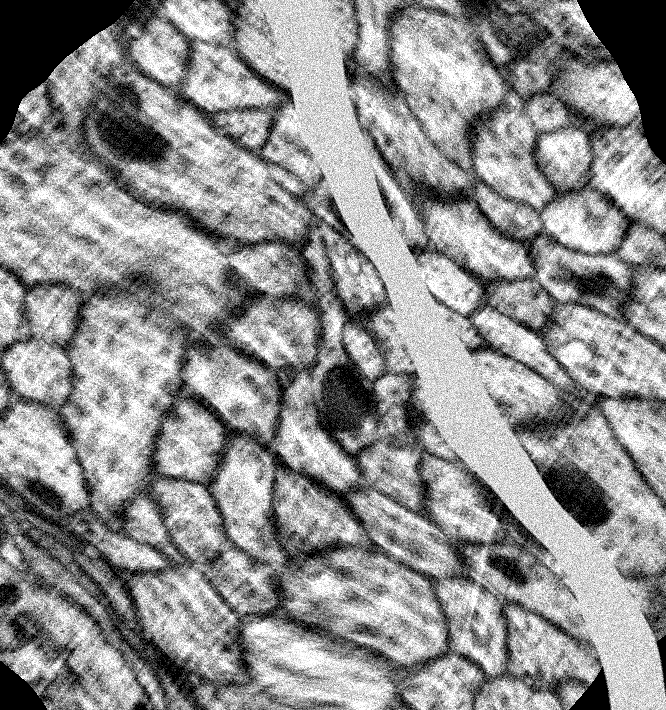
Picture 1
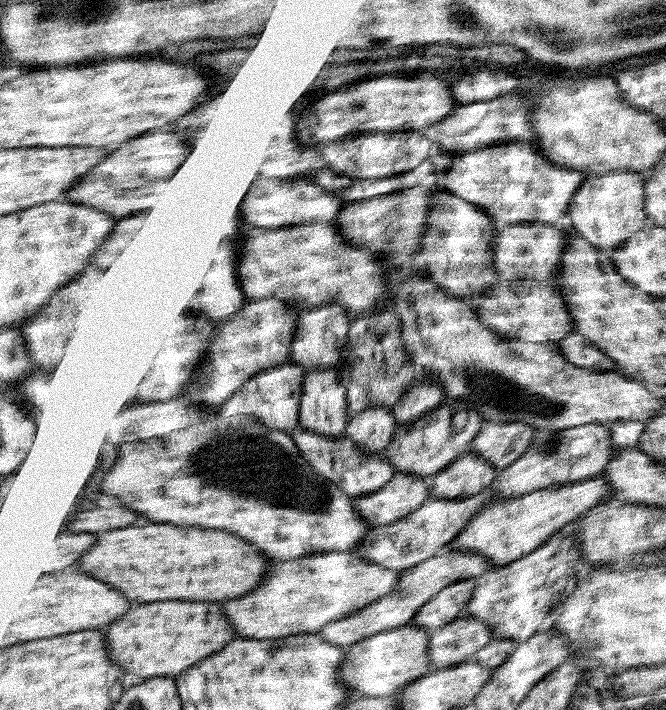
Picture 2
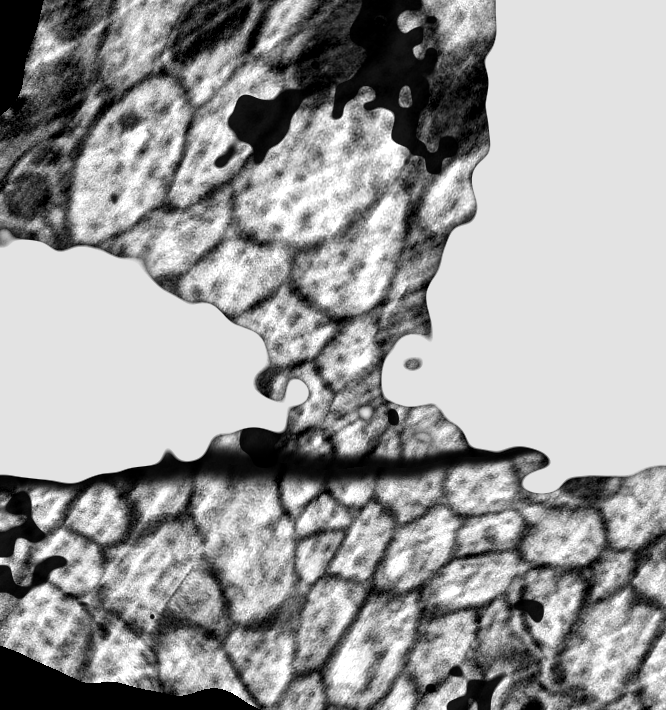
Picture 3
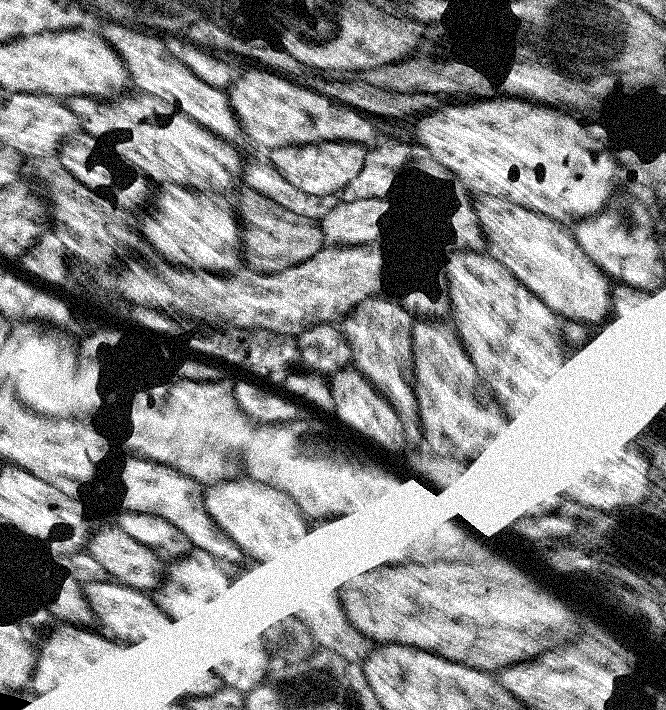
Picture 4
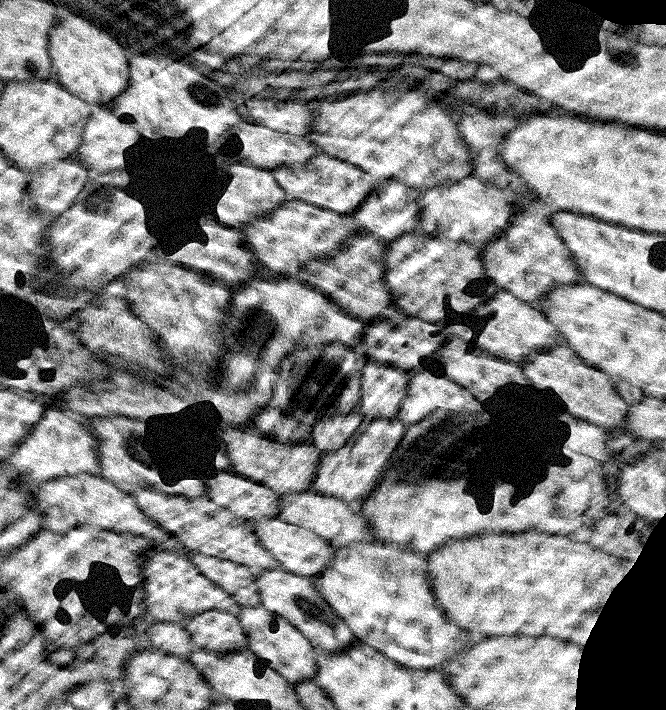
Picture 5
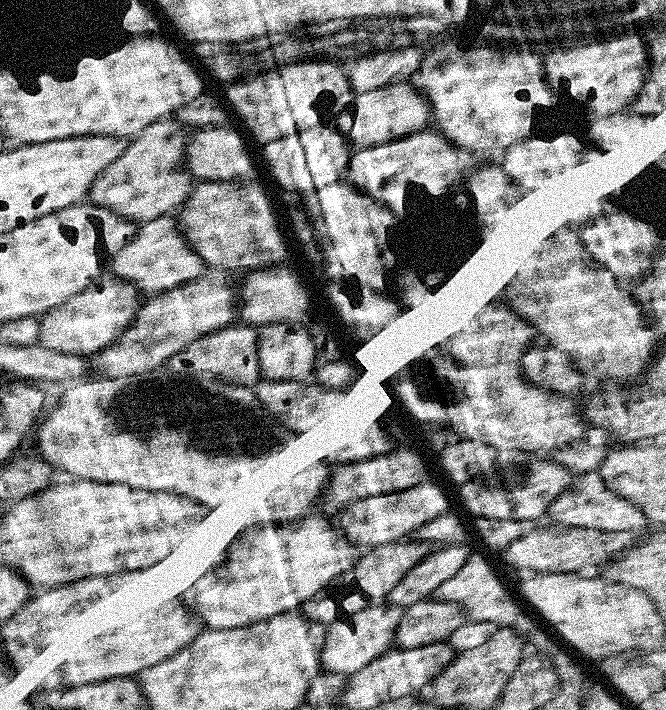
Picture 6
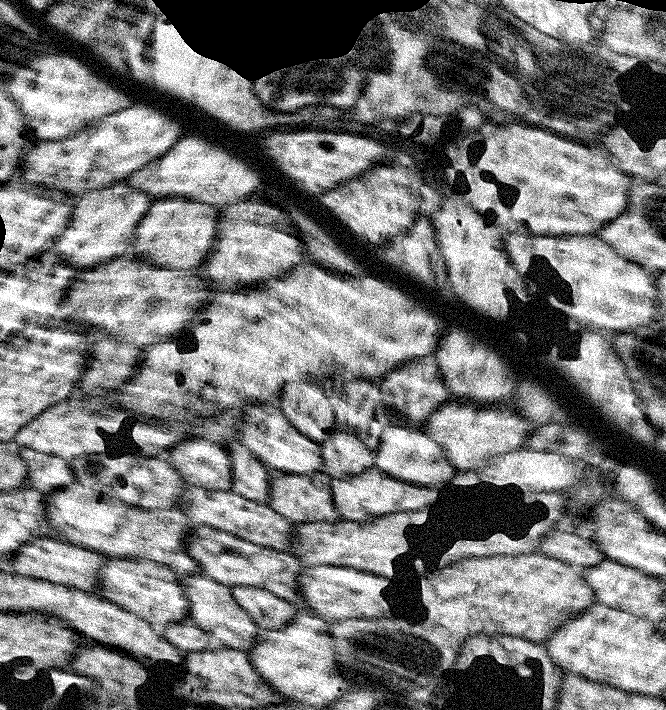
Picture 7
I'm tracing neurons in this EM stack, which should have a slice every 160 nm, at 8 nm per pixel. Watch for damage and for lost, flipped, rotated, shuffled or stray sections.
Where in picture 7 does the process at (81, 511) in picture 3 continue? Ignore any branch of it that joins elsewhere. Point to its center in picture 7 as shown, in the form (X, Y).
(180, 234)

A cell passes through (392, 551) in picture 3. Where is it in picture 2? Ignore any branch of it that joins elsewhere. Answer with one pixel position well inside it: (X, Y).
(416, 585)

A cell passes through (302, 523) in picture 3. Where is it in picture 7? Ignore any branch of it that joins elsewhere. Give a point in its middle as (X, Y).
(251, 481)

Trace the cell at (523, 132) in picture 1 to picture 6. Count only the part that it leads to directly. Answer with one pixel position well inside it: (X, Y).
(488, 583)

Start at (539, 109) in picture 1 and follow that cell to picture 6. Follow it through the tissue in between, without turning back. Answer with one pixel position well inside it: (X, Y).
(468, 636)

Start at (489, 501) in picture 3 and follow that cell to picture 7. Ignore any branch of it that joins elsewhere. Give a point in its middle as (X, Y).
(340, 592)

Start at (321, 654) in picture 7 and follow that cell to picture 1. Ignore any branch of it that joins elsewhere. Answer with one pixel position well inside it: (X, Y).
(583, 220)

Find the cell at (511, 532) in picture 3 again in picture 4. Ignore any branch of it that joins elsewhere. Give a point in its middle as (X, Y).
(151, 530)

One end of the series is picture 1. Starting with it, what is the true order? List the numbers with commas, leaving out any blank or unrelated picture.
1, 5, 6, 2, 4, 7, 3

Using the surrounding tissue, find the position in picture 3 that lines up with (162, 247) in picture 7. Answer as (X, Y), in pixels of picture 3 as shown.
(124, 508)

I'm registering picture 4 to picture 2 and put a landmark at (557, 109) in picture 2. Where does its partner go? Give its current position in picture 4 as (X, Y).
(147, 70)

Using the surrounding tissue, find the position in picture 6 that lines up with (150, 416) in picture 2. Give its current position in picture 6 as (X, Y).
(114, 363)

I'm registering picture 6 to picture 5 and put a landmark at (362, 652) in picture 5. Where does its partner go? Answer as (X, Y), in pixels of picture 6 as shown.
(253, 625)

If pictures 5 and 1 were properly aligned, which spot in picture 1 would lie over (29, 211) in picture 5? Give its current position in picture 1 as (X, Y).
(56, 252)

